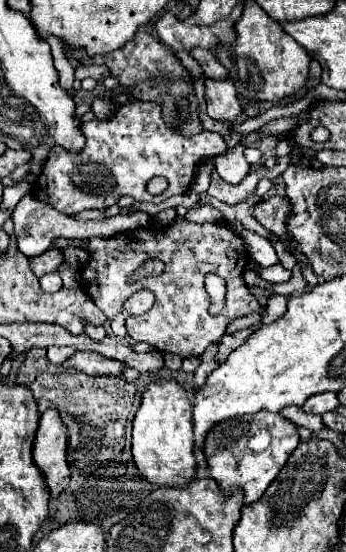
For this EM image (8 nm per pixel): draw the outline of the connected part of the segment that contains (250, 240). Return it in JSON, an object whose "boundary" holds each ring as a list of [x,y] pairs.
{"boundary":[[[244,229],[242,231],[242,239],[244,239],[244,245],[246,245],[246,251],[252,259],[256,259],[262,267],[272,267],[276,263],[280,263],[272,243],[266,239],[266,237],[260,237],[256,235],[254,231],[250,229]]]}

